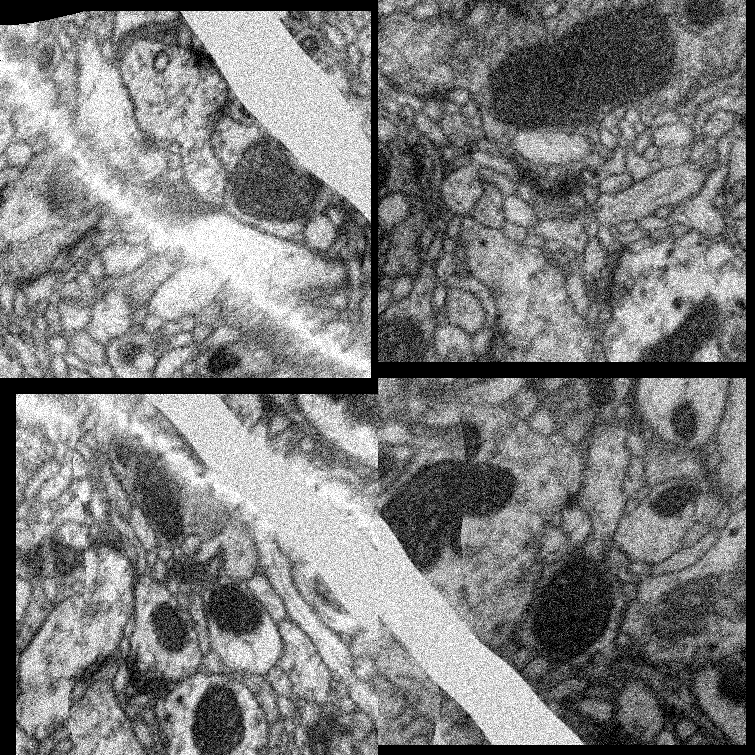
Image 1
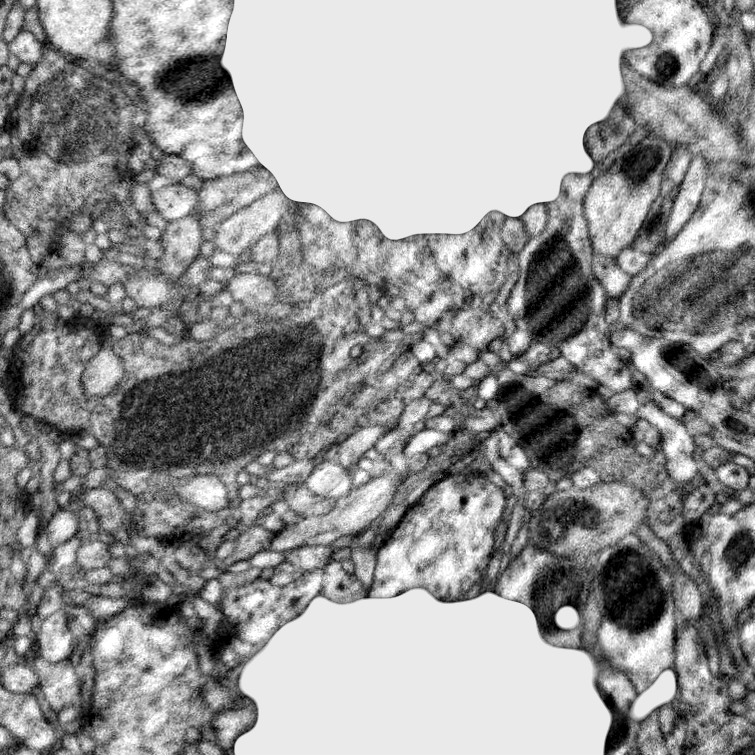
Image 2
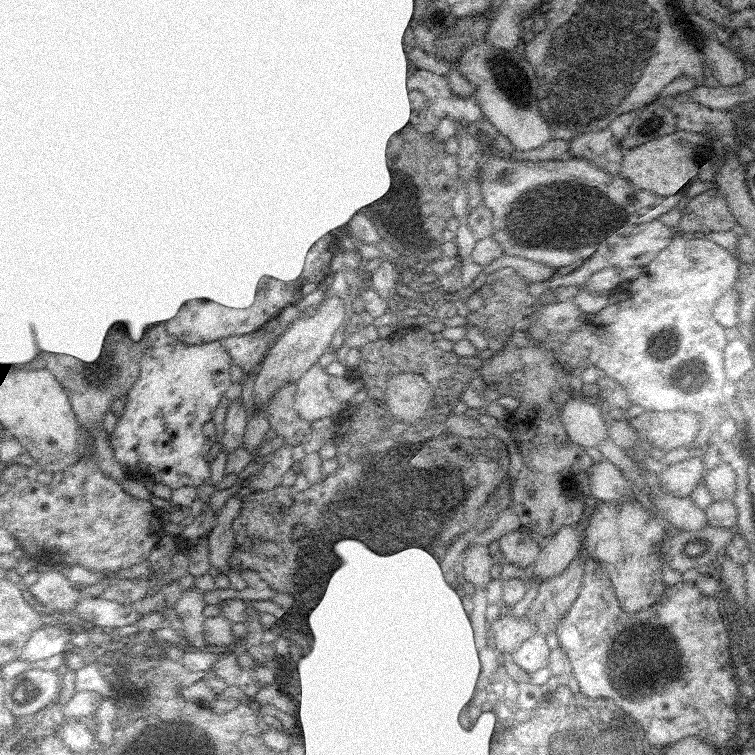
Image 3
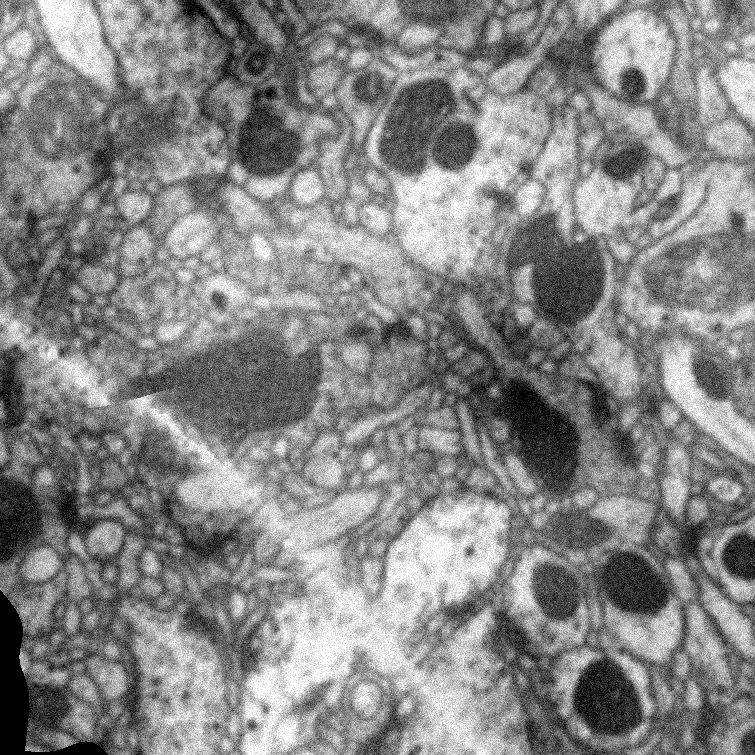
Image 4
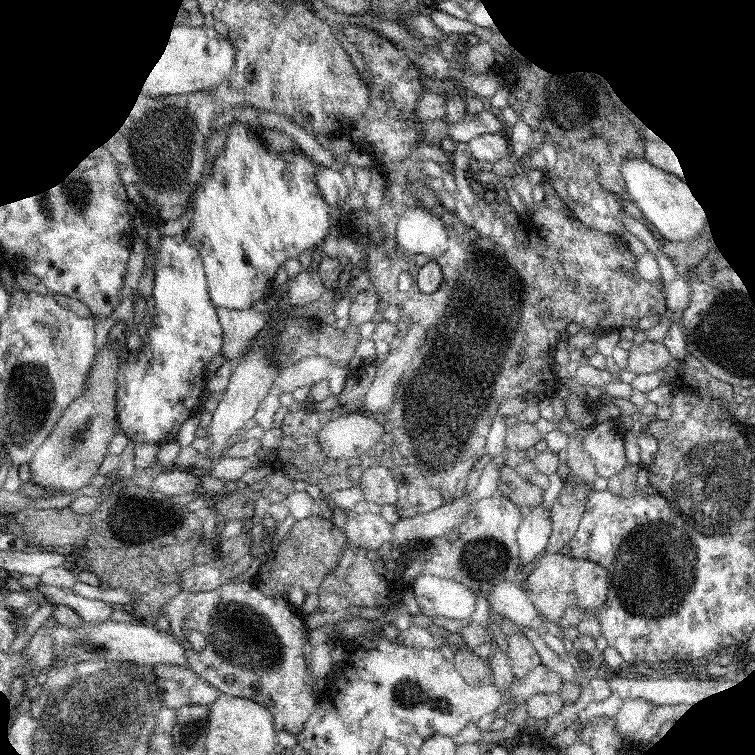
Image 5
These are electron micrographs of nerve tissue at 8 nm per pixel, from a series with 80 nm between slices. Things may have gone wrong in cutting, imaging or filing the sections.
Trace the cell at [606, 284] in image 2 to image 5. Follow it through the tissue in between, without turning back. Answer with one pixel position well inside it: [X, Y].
[178, 687]

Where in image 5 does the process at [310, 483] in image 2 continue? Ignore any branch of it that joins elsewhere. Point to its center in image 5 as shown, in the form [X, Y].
[309, 370]

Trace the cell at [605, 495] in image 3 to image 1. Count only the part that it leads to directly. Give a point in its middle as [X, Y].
[321, 234]

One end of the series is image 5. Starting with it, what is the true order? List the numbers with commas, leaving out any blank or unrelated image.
5, 3, 2, 4, 1

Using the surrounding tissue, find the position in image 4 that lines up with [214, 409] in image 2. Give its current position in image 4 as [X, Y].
[217, 391]

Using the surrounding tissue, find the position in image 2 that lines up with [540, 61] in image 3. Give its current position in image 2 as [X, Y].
[699, 341]

